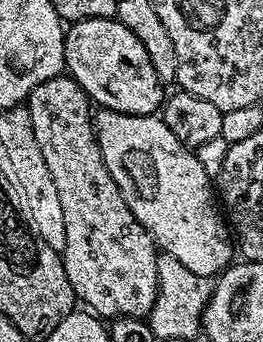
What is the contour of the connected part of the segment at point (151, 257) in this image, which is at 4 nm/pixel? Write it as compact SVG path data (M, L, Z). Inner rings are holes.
M58 75L46 83L38 83L38 87L34 87L34 91L30 91L26 108L30 111L30 123L34 123L34 139L38 139L38 148L42 150L42 159L46 159L46 167L50 167L50 179L54 179L54 187L58 187L58 200L62 203L62 219L66 219L66 243L62 250L64 270L66 271L66 279L70 279L70 287L76 292L77 302L81 306L87 307L95 316L101 319L115 319L121 315L126 317L148 315L154 307L156 296L159 293L156 242L152 240L151 235L142 227L142 223L138 223L134 219L134 215L126 207L126 203L122 199L114 179L106 171L100 145L96 142L94 109L90 104L88 94L85 93L84 88L73 77Z

